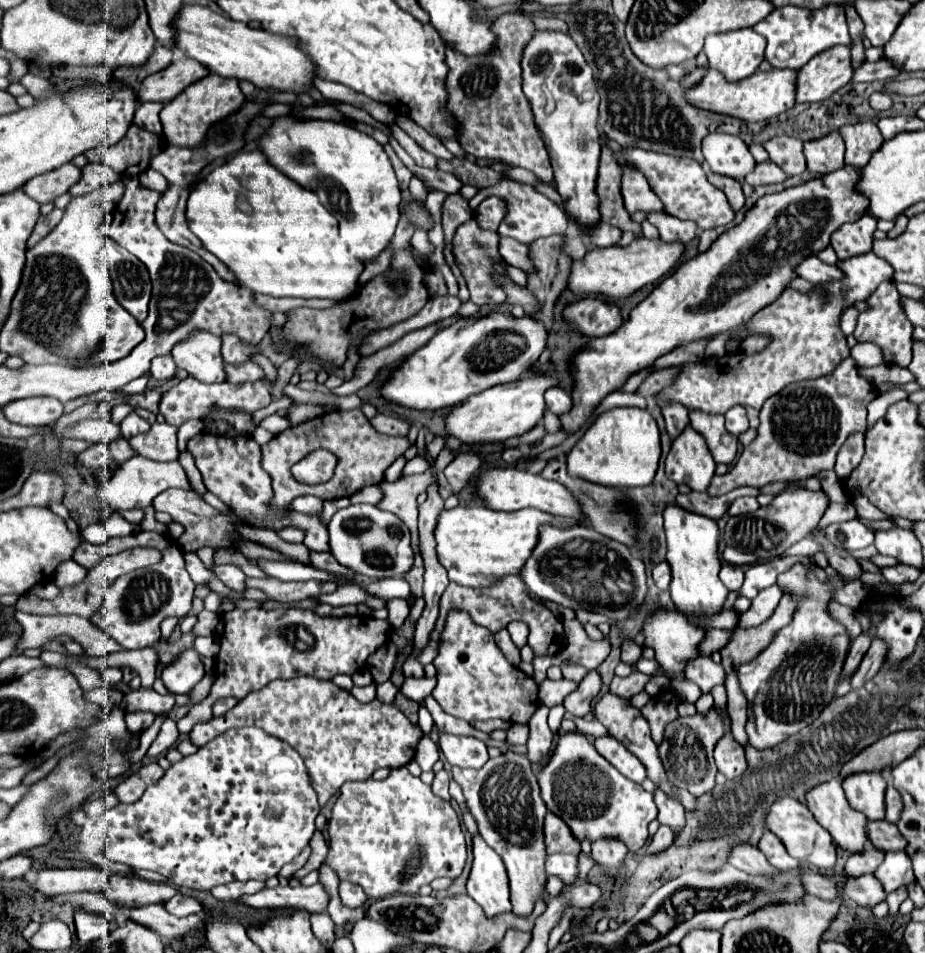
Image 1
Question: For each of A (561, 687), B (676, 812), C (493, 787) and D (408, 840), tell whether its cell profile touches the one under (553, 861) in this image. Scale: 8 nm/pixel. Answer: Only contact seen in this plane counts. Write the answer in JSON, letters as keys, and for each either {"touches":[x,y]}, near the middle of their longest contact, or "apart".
{"A":"apart","B":"apart","C":{"touches":[544,865]},"D":"apart"}

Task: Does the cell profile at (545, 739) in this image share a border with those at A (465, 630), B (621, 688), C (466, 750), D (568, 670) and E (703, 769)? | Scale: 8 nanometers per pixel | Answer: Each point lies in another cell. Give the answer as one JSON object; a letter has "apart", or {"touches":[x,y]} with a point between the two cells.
{"A":{"touches":[532,714]},"B":"apart","C":"apart","D":"apart","E":"apart"}

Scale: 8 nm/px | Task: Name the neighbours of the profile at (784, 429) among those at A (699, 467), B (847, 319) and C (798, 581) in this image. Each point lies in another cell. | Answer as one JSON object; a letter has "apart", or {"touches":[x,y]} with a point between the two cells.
{"A":{"touches":[709,482]},"B":"apart","C":"apart"}

